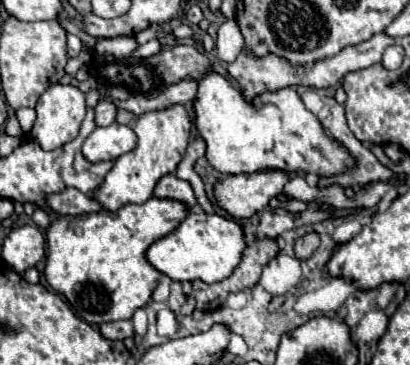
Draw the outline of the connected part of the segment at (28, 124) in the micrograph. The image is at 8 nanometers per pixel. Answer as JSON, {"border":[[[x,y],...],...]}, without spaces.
{"border":[[[18,108],[16,110],[16,116],[18,116],[18,122],[22,126],[22,132],[28,134],[34,126],[34,120],[36,120],[36,112],[32,108]]]}

